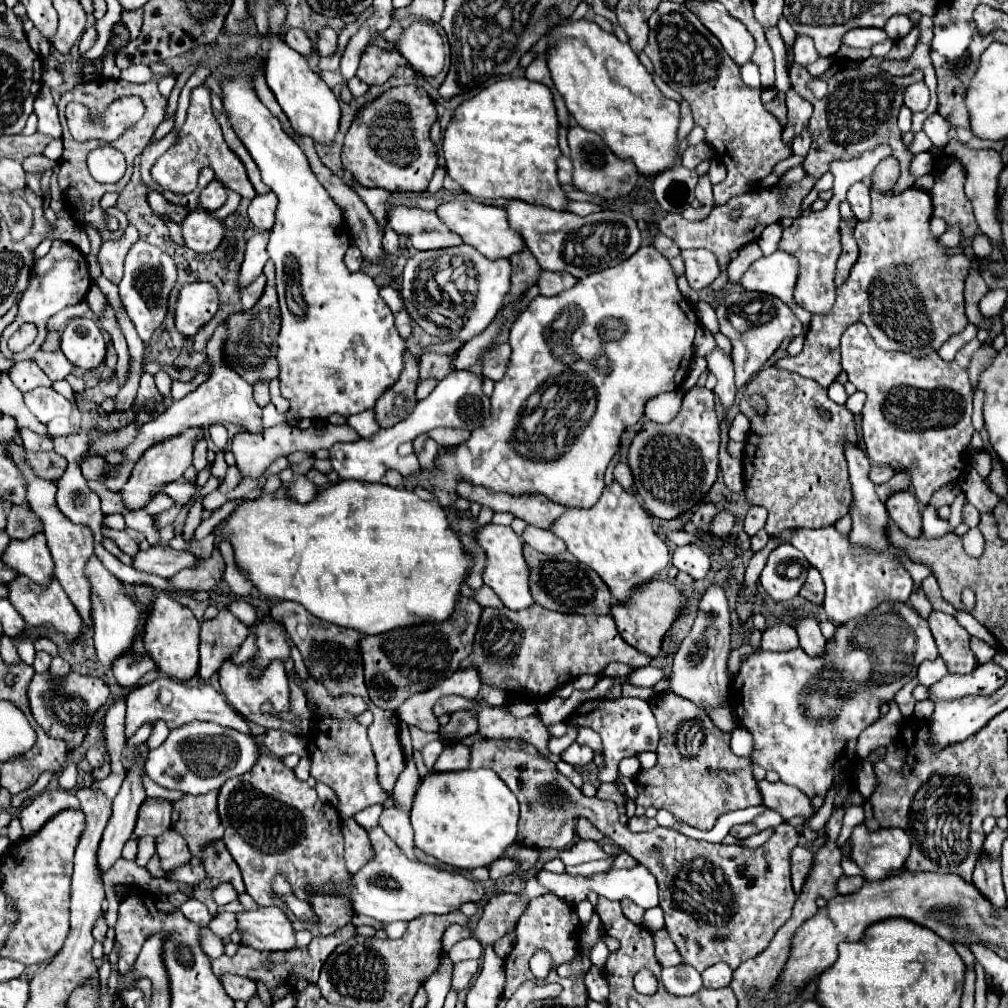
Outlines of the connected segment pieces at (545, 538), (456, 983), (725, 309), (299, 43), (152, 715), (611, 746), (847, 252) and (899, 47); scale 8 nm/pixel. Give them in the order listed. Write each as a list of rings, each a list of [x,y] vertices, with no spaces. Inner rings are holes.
[[[526,526],[522,532],[522,540],[542,554],[558,554],[566,550],[566,544],[554,532],[542,532],[540,528]]]
[[[464,960],[464,962],[454,964],[450,990],[454,990],[456,994],[460,994],[462,990],[466,990],[470,986],[476,970],[478,970],[478,960]]]
[[[732,292],[728,296],[724,296],[724,300],[716,306],[716,316],[718,316],[718,324],[720,324],[720,332],[732,342],[732,360],[734,360],[734,368],[736,368],[736,388],[744,388],[750,378],[762,370],[764,362],[780,348],[782,340],[786,336],[802,336],[803,335],[803,325],[798,322],[798,318],[792,314],[790,308],[786,308],[786,304],[782,304],[782,300],[774,298],[774,296],[766,296],[766,294],[760,294],[760,292]],[[736,314],[736,316],[744,316],[746,320],[742,322],[748,322],[748,328],[746,330],[738,330],[732,326],[730,322],[730,316]]]
[[[298,28],[288,30],[288,34],[284,36],[284,42],[290,48],[294,48],[296,52],[300,52],[302,56],[306,56],[306,58],[314,52],[314,44],[312,44],[312,40],[308,38],[308,34],[304,30],[298,30]]]
[[[158,678],[150,684],[138,686],[134,690],[130,690],[128,694],[128,712],[126,712],[126,738],[130,738],[140,726],[144,724],[156,724],[158,720],[166,722],[166,726],[178,728],[182,724],[186,724],[188,720],[210,720],[216,724],[222,724],[226,728],[234,728],[240,732],[248,732],[248,726],[244,722],[242,716],[238,716],[230,704],[226,702],[226,698],[216,692],[212,686],[208,684],[198,684],[198,686],[186,686],[178,680],[172,678]]]
[[[586,698],[580,702],[580,706],[570,714],[568,722],[568,731],[561,737],[551,737],[548,743],[550,752],[561,754],[566,750],[577,737],[577,728],[586,727],[596,730],[602,736],[604,742],[604,752],[608,754],[608,764],[612,764],[612,776],[602,776],[604,782],[614,782],[616,774],[618,774],[618,762],[622,758],[630,758],[636,756],[640,752],[648,752],[648,750],[656,750],[658,740],[660,740],[660,732],[656,726],[656,718],[648,706],[646,700],[640,698],[622,698],[618,700],[618,704],[606,700],[606,698]]]
[[[844,220],[840,222],[842,254],[840,254],[838,266],[836,266],[836,278],[834,278],[836,286],[840,286],[840,284],[846,280],[850,268],[854,266],[854,262],[856,262],[856,258],[858,258],[858,246],[856,246],[856,240],[854,240],[854,236],[852,236],[852,230],[854,230],[854,224],[848,224],[848,222],[844,222]]]
[[[914,26],[912,32],[900,40],[894,42],[894,48],[890,50],[890,54],[886,58],[892,58],[892,60],[902,60],[902,58],[908,58],[912,52],[914,52],[914,44],[918,40],[918,28]]]

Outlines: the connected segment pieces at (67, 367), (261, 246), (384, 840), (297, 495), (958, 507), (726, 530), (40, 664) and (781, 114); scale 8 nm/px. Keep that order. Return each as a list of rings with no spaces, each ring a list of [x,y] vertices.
[[[40,350],[40,352],[34,354],[32,362],[36,362],[48,374],[48,378],[52,382],[64,380],[74,370],[74,366],[66,360],[66,356],[62,356],[60,350],[58,352],[44,352],[44,350]]]
[[[256,232],[246,248],[246,258],[240,270],[240,284],[238,288],[242,290],[244,284],[250,284],[252,280],[256,280],[256,276],[262,274],[262,268],[268,260],[268,252],[266,252],[266,244],[268,244],[268,232]]]
[[[380,826],[370,828],[368,838],[376,856],[358,872],[358,890],[352,896],[356,914],[370,916],[378,922],[410,922],[426,914],[440,916],[454,912],[464,902],[480,902],[486,896],[482,882],[474,882],[458,872],[434,868],[420,860],[410,860]]]
[[[300,474],[300,476],[288,486],[286,496],[292,498],[292,500],[296,500],[296,502],[300,502],[300,504],[308,504],[308,502],[312,502],[312,500],[318,496],[318,492],[320,492],[320,488],[318,488],[312,480],[308,480],[304,474]]]
[[[960,492],[960,494],[956,496],[956,500],[950,504],[950,518],[948,518],[948,524],[950,524],[952,530],[962,522],[962,508],[964,508],[964,504],[966,504],[966,494],[964,494],[964,492]]]
[[[724,510],[724,512],[716,514],[716,518],[712,520],[710,534],[714,538],[728,538],[728,534],[734,530],[734,526],[736,526],[736,518],[728,510]]]
[[[39,651],[36,653],[33,668],[36,673],[44,673],[50,668],[50,662],[52,662],[52,656],[44,651]]]
[[[778,94],[772,102],[766,104],[766,108],[780,120],[780,122],[786,122],[786,104],[784,104],[784,94]]]

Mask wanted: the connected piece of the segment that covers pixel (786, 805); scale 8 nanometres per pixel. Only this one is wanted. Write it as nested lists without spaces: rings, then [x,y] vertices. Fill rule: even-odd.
[[[764,780],[764,782],[758,784],[758,788],[762,792],[764,806],[770,808],[770,810],[776,810],[784,820],[790,820],[794,816],[808,820],[816,812],[812,808],[812,798],[808,798],[796,786],[788,786],[788,784],[782,784],[782,782],[770,784],[770,782]]]

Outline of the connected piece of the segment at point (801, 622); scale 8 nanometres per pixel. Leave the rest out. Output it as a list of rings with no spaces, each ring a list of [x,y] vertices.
[[[800,616],[794,620],[794,630],[798,632],[798,640],[800,640],[800,648],[810,654],[810,656],[818,656],[824,652],[826,648],[826,638],[820,632],[820,626],[814,618],[810,616]]]

